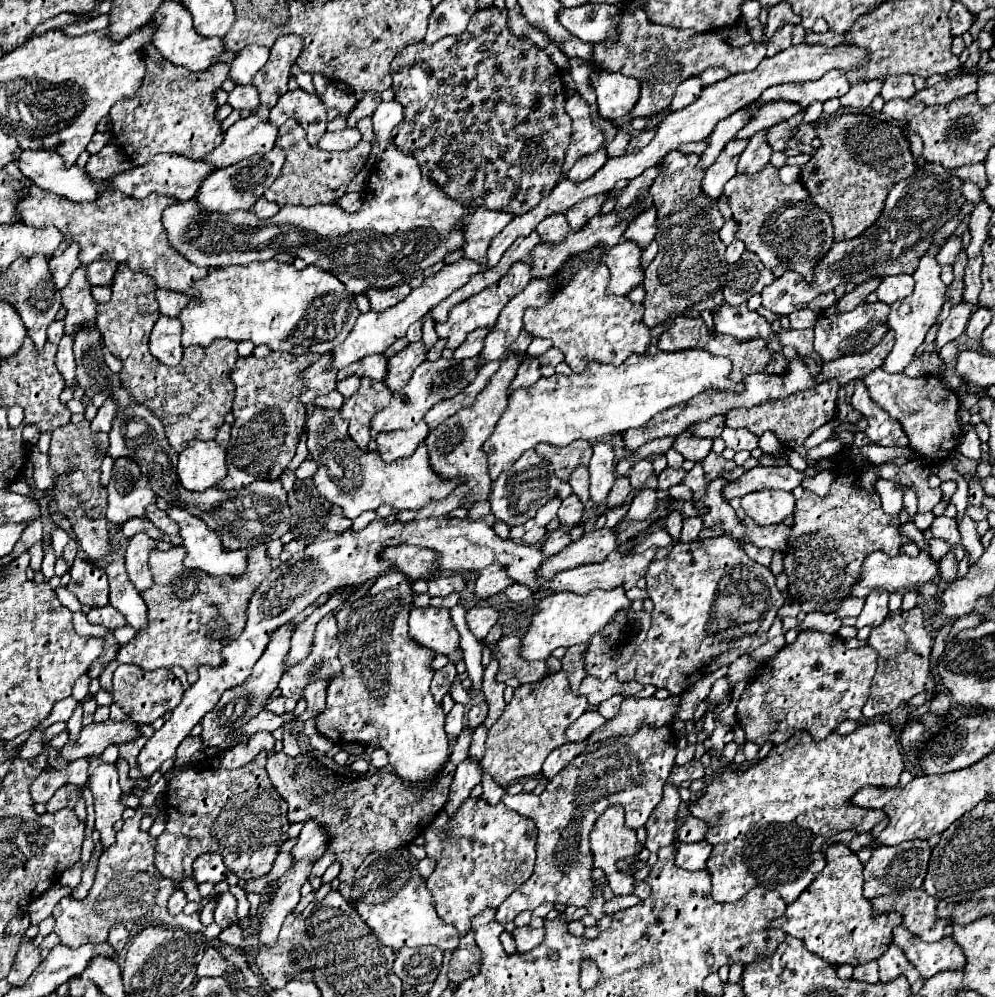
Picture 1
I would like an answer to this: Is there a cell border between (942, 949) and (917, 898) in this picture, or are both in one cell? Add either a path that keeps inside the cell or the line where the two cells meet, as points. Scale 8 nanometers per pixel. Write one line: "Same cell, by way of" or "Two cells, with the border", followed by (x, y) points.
Two cells, with the border (903, 923), (903, 926), (908, 931), (911, 931), (916, 937), (922, 938), (928, 943), (937, 942), (937, 940), (944, 938), (948, 933)

